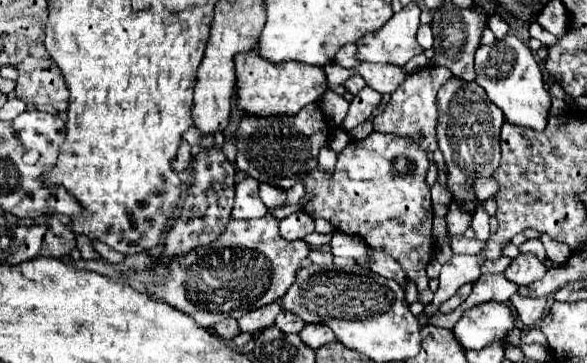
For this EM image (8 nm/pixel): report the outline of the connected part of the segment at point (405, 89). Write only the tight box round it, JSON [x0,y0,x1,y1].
[372,67,452,151]

